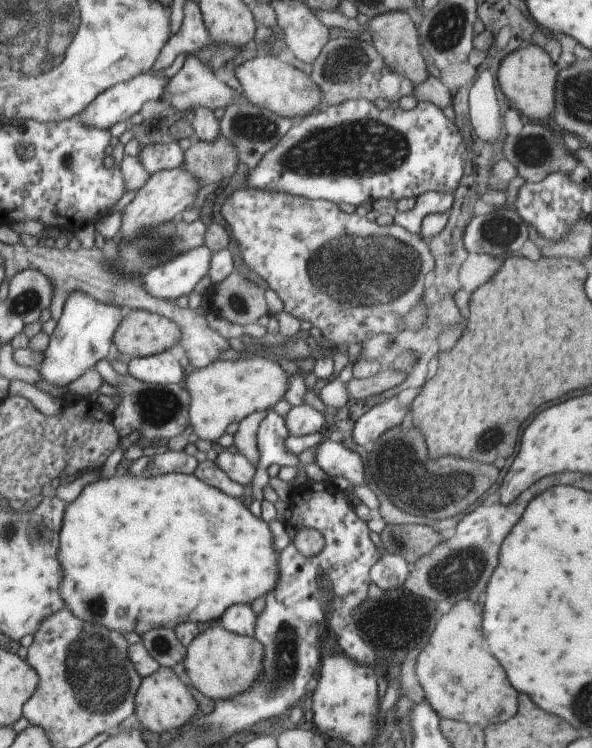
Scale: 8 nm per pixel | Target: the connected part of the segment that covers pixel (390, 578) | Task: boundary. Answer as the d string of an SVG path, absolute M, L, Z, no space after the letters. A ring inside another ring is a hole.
M384 552L369 572L371 582L382 590L392 590L404 586L411 573L411 565L404 557L392 552Z

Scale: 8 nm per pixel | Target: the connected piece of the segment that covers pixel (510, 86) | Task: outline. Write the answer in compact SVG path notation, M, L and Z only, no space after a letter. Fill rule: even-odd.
M529 45L507 55L500 63L498 82L502 92L521 115L534 120L544 120L555 110L555 86L557 72L551 56L539 46Z

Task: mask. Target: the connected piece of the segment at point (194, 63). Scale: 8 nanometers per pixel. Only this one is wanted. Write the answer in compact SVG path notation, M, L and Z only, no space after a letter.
M194 55L186 56L182 68L170 78L162 96L162 100L170 102L172 107L187 113L198 107L206 107L213 111L216 108L224 108L226 110L227 106L242 102L243 99L240 89L234 89L220 81L214 75L214 70Z

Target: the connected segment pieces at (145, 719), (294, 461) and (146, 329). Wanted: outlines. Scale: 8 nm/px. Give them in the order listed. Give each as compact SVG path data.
M160 667L154 675L143 679L141 688L137 692L137 713L138 720L144 728L152 732L168 732L168 730L181 729L192 723L192 718L198 712L198 704L194 696L190 694L188 686L178 678L175 670L168 667Z
M268 410L257 430L257 449L260 456L251 482L253 502L249 509L258 518L261 516L261 502L264 499L262 490L268 485L270 478L268 466L278 464L298 467L300 464L301 457L296 457L285 449L284 441L288 435L290 434L284 418L274 410Z
M137 310L125 316L113 340L113 350L118 350L127 360L157 355L172 348L174 344L178 344L181 336L181 328L169 317L162 316L159 313Z

